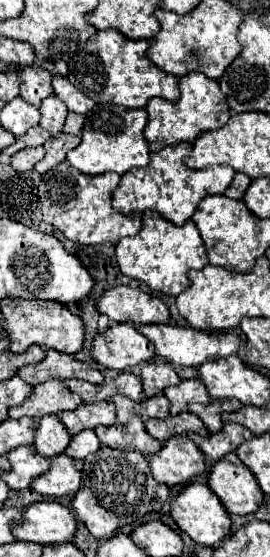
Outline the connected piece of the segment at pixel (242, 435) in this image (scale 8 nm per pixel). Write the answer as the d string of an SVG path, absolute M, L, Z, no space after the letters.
M224 424L222 430L218 434L208 434L208 436L200 436L200 434L186 434L200 450L206 458L210 460L220 460L226 452L236 450L242 442L250 440L252 434L248 428L242 428L240 424Z

